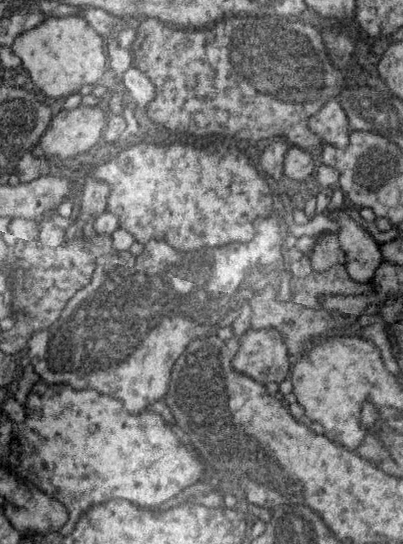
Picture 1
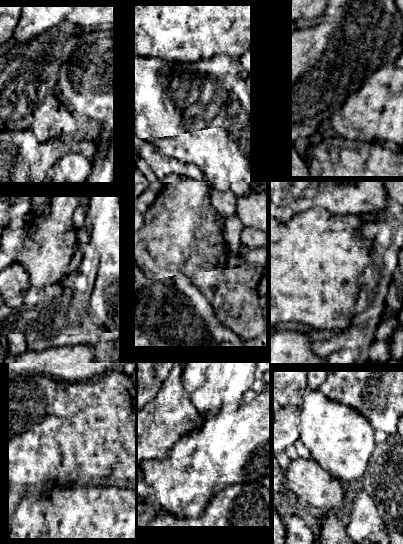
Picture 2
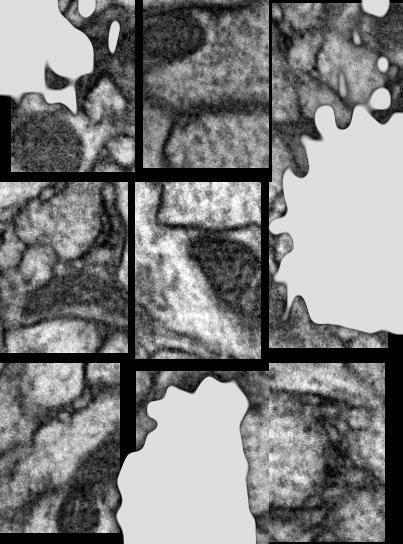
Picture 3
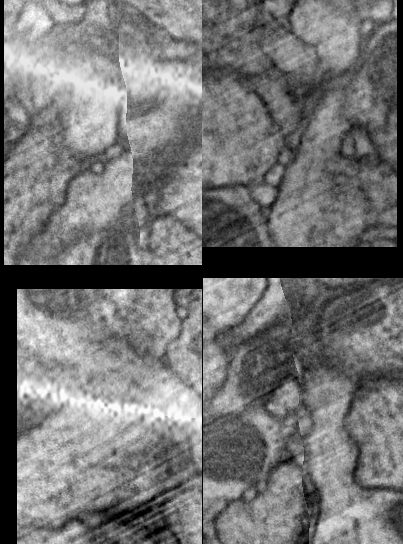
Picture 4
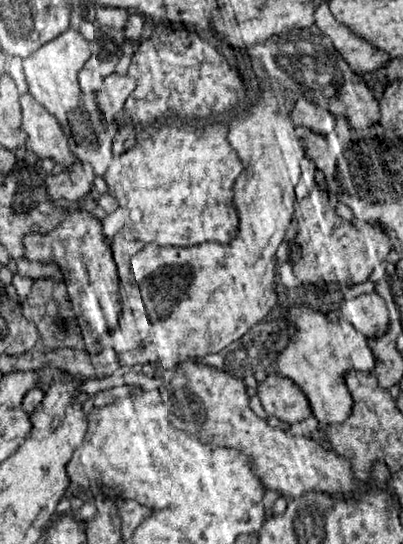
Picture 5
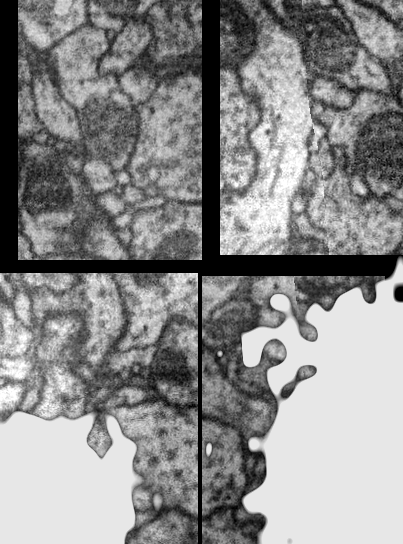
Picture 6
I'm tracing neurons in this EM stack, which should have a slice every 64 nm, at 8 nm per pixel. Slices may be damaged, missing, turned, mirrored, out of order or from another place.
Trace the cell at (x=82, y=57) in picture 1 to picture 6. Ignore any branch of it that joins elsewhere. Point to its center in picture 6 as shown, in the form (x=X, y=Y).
(x=75, y=61)

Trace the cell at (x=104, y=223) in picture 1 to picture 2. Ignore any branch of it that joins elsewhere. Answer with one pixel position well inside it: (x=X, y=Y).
(x=148, y=198)

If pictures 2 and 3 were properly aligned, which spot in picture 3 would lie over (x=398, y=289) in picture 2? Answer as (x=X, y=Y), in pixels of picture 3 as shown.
(x=358, y=470)

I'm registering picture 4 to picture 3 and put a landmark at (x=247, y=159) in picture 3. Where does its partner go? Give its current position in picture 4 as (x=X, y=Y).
(x=217, y=129)

